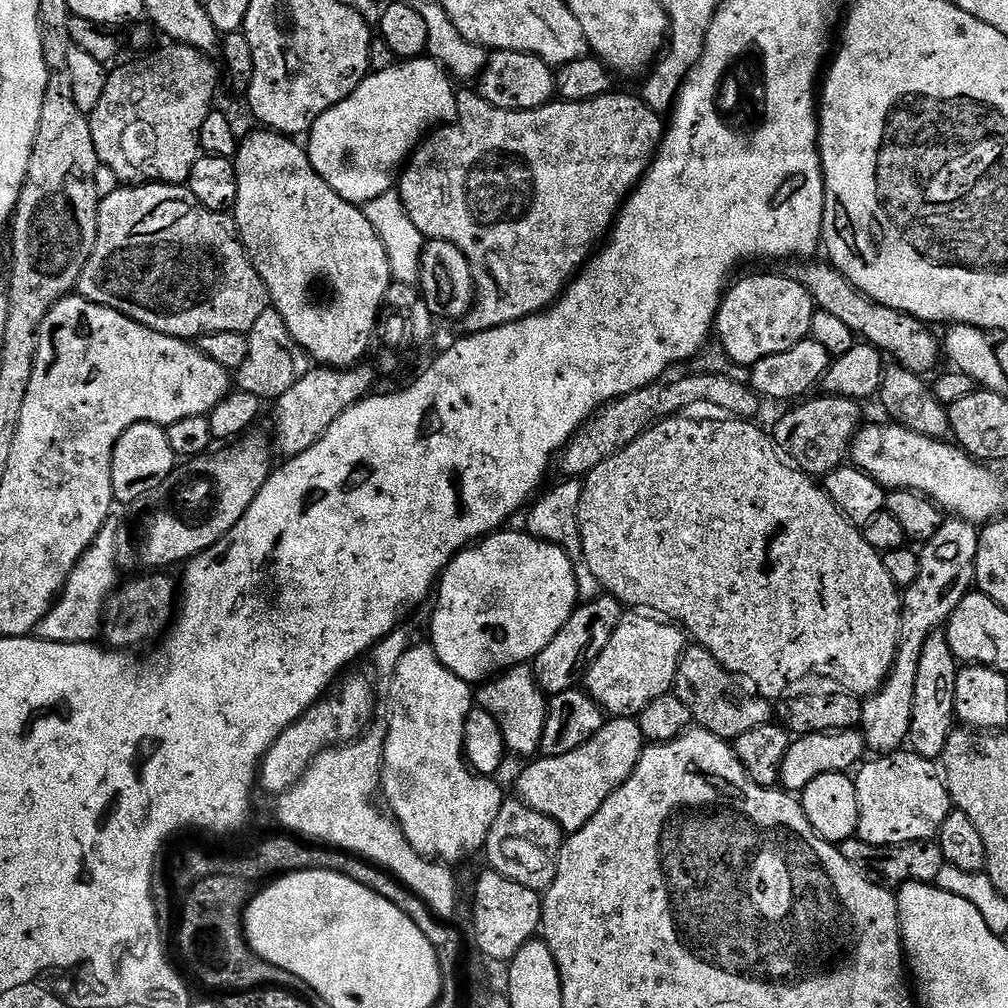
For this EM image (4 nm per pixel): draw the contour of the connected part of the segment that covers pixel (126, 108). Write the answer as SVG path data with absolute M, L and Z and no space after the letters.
M168 42L165 43L165 45L165 48L160 48L157 50L157 52L149 51L147 54L144 54L149 54L149 56L144 56L141 58L141 60L134 61L133 64L124 64L121 66L121 68L113 67L111 71L107 73L105 89L102 90L102 96L98 101L98 106L95 106L92 113L88 116L88 121L90 122L90 134L94 138L94 150L98 150L98 158L100 159L101 165L103 165L103 167L109 168L110 170L114 170L114 174L116 175L117 181L123 182L125 185L128 186L135 186L138 184L179 184L181 186L187 185L188 179L190 178L190 170L194 170L194 162L202 154L200 150L200 135L202 134L202 122L206 122L206 114L208 112L213 111L214 108L214 104L212 104L212 99L214 99L216 96L216 72L218 76L217 65L216 68L214 65L212 65L213 57L211 55L199 52L198 50L194 50L193 48L188 47L185 44Z

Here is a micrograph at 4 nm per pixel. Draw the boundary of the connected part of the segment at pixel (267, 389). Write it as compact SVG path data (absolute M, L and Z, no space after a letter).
M268 307L254 322L251 332L247 333L248 353L246 362L235 369L234 380L238 383L239 391L249 392L257 396L262 402L275 402L279 400L294 382L301 380L310 370L310 357L302 346L294 342L294 338L286 330L284 319L277 314L276 309Z

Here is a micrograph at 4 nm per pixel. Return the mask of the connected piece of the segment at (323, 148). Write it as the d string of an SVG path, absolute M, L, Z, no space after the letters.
M417 58L414 60L406 60L397 63L395 68L390 70L382 70L381 72L372 72L365 76L364 81L350 93L342 102L338 102L330 110L326 110L326 114L322 114L314 122L312 131L307 133L306 151L310 162L314 166L314 170L320 175L331 188L344 200L357 206L369 204L374 198L378 198L382 194L393 191L394 185L397 183L398 177L405 164L408 163L413 152L416 151L418 145L435 129L437 126L452 124L458 118L458 106L456 105L457 89L454 85L453 77L449 76L435 60L431 58Z

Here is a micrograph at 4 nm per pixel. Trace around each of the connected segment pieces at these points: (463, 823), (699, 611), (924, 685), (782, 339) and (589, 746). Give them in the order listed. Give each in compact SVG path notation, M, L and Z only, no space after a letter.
M428 642L413 643L412 648L402 654L402 662L398 662L389 684L392 684L388 688L392 717L386 720L388 737L382 773L383 803L420 856L427 856L433 862L453 862L463 856L472 856L487 845L494 818L498 818L498 810L502 810L506 799L506 793L495 784L497 781L473 772L464 755L464 731L474 707L473 685L446 670Z
M673 418L653 424L649 432L643 432L614 458L602 462L593 472L588 473L583 481L582 502L578 510L583 564L590 566L590 574L594 574L607 595L629 609L647 610L657 617L675 622L691 639L693 636L696 639L693 641L705 648L727 672L736 678L745 676L756 687L753 688L755 695L769 702L779 701L785 695L783 692L787 690L788 684L806 679L811 672L837 680L844 687L841 689L845 693L857 698L872 696L892 673L900 645L902 592L886 571L883 555L872 549L863 531L840 513L838 506L834 506L832 499L813 477L786 462L773 437L769 433L767 436L756 422L739 418L684 419Z
M937 630L926 638L926 646L922 646L922 662L918 662L918 682L914 682L914 714L910 718L910 734L906 741L911 751L927 760L939 761L946 750L946 742L954 731L956 703L954 702L954 682L958 671L956 655L950 650L950 642L943 631Z
M788 274L748 276L739 280L724 293L714 325L725 354L734 363L751 366L762 362L762 358L770 358L770 354L782 354L782 350L790 350L790 346L809 339L812 319L818 309L806 286Z
M612 718L578 750L557 756L541 755L524 768L516 788L519 799L529 808L546 814L559 824L565 833L571 834L586 826L594 814L630 778L644 753L646 741L639 723L632 718Z

